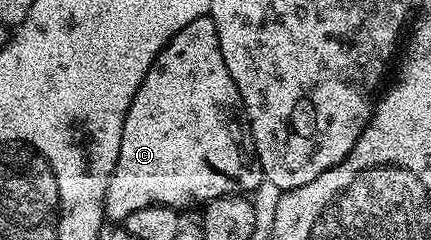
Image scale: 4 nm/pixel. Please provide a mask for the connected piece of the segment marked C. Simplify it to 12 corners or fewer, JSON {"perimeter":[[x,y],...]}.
{"perimeter":[[192,20],[128,108],[106,218],[263,180],[216,24]]}

